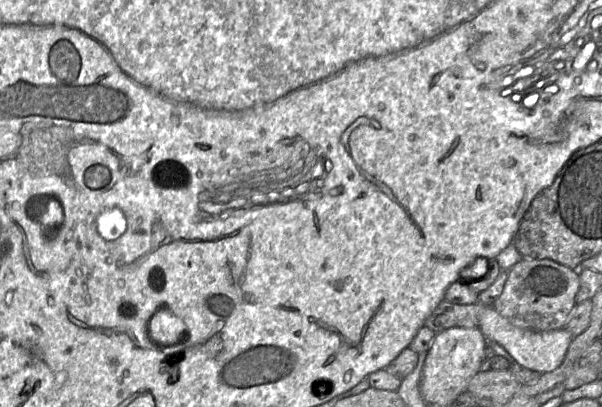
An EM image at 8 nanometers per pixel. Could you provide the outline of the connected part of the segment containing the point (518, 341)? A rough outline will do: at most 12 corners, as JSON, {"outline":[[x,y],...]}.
{"outline":[[488,306],[479,329],[520,365],[540,374],[564,361],[566,328],[514,326]]}

